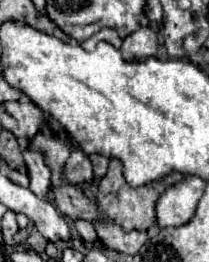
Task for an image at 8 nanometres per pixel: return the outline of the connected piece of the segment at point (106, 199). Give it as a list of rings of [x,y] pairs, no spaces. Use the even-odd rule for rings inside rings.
[[[112,159],[110,161],[110,167],[108,167],[108,173],[100,179],[98,183],[98,193],[96,193],[96,199],[98,199],[98,209],[104,213],[104,217],[108,217],[110,221],[114,221],[116,225],[120,225],[124,231],[148,231],[150,227],[156,225],[156,203],[160,199],[160,195],[180,183],[184,179],[184,175],[180,173],[170,173],[168,177],[152,183],[152,185],[144,185],[140,189],[132,189],[126,181],[124,181],[124,175],[122,175],[122,165],[120,161]]]

